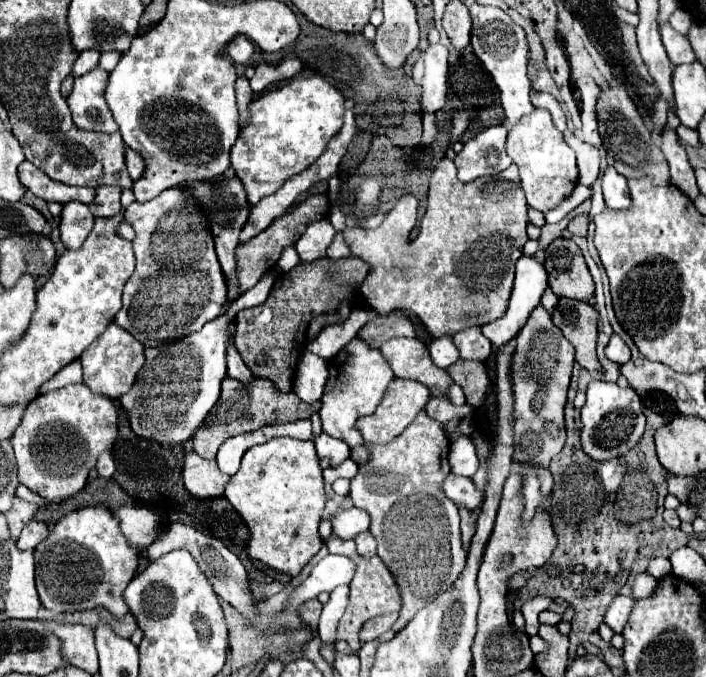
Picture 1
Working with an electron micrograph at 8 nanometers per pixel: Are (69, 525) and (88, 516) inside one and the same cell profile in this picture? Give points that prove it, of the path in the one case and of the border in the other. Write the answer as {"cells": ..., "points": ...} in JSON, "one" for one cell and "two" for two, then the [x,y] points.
{"cells":"one","points":[[74,532]]}

